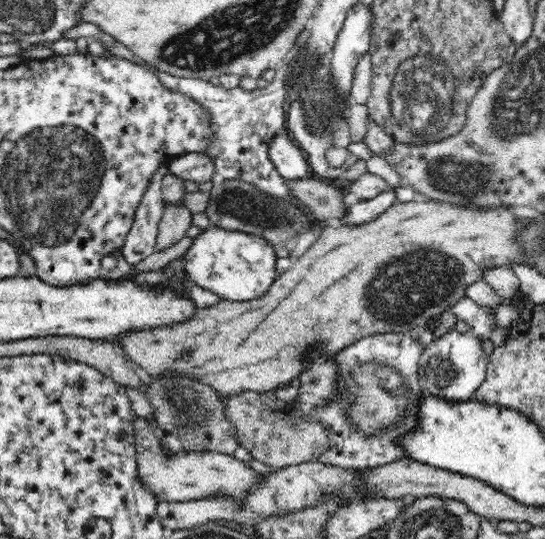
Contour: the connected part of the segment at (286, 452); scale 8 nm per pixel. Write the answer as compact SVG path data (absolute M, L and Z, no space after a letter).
M275 391L240 392L225 398L224 403L224 413L234 426L238 446L247 448L256 461L267 467L277 470L302 462L315 462L329 450L329 433L323 422L309 419L303 406L286 404L277 398Z

